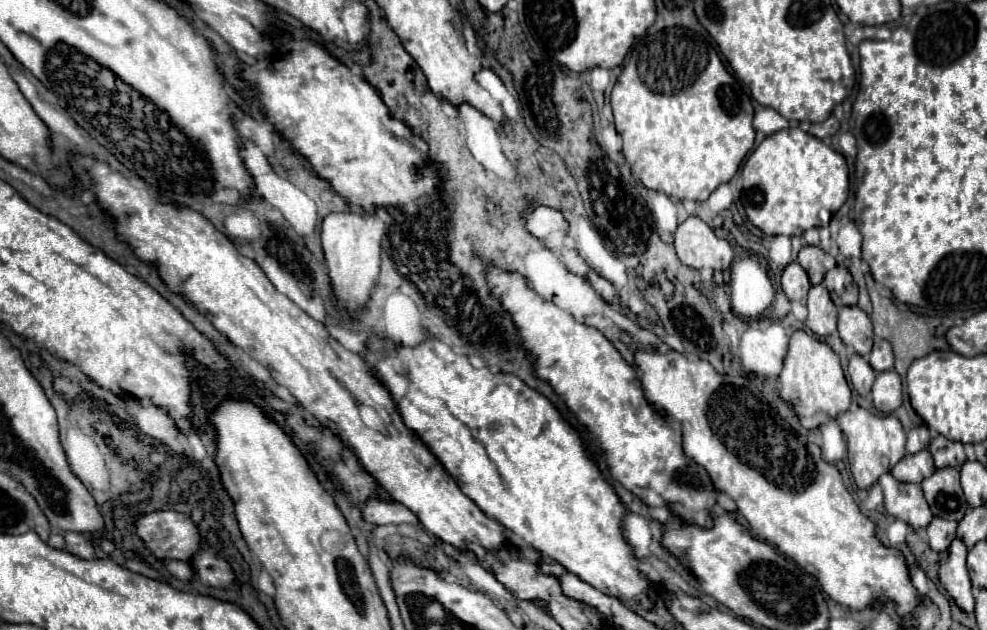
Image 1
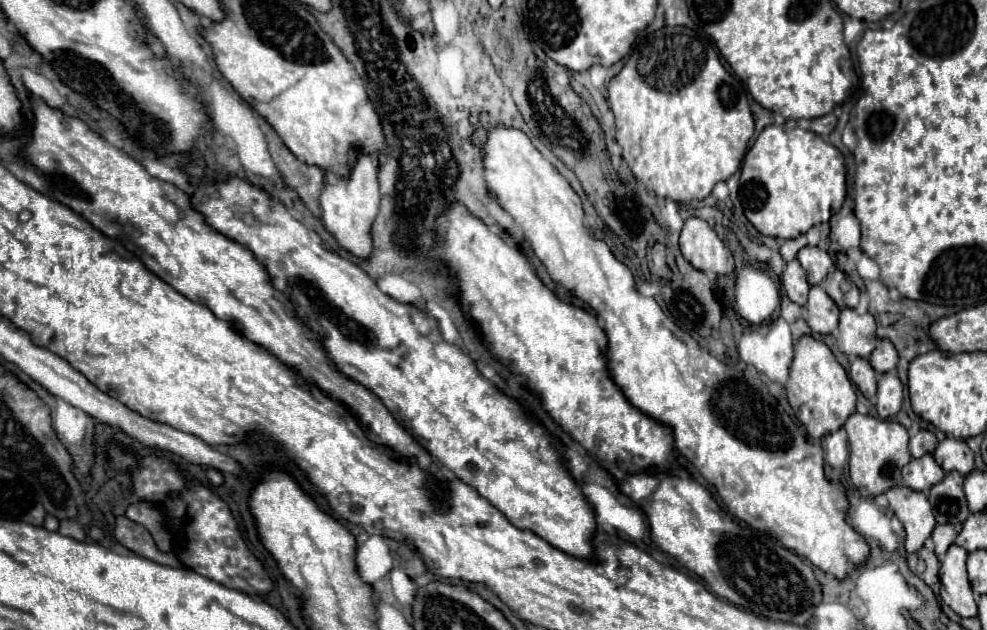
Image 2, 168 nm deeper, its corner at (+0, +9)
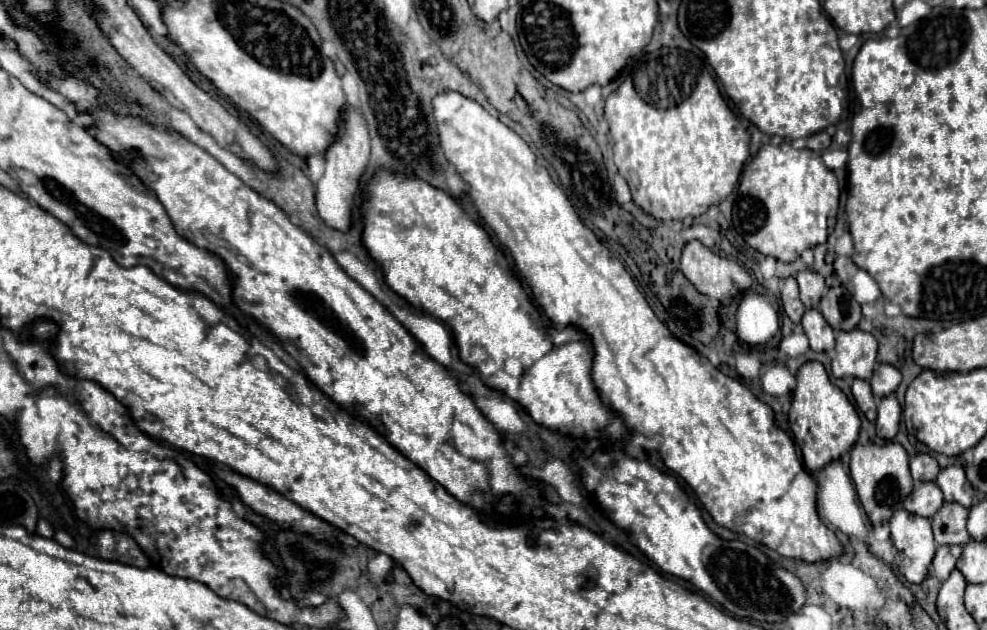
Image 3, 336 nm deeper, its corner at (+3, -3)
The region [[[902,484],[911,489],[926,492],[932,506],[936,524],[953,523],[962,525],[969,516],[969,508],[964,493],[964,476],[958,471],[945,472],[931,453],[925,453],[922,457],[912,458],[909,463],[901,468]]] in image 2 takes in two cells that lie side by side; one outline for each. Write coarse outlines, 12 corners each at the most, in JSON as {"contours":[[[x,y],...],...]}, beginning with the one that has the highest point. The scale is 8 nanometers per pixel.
{"contours":[[[931,453],[901,468],[902,484],[929,492],[946,472]],[[948,471],[926,492],[936,524],[969,516],[964,476]]]}

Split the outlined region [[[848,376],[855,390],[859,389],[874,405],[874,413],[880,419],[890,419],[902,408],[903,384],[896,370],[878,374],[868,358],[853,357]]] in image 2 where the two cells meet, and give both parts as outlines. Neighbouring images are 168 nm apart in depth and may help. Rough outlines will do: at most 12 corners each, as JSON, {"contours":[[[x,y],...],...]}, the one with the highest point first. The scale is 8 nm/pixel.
{"contours":[[[853,357],[848,372],[875,405],[878,373],[868,358]],[[896,370],[878,374],[874,413],[890,419],[902,408]]]}

